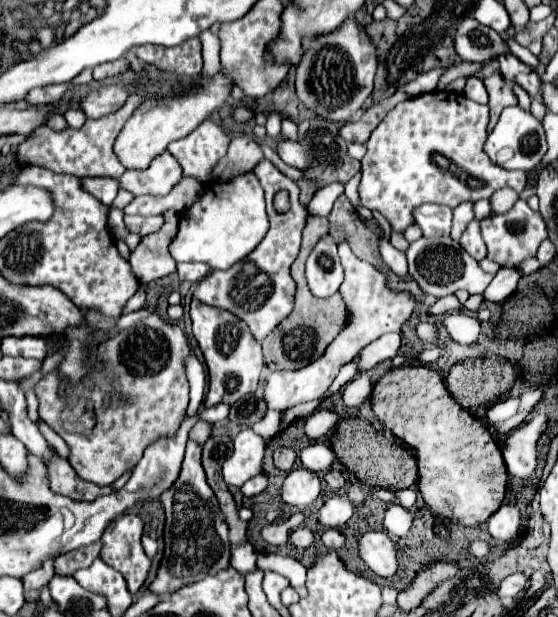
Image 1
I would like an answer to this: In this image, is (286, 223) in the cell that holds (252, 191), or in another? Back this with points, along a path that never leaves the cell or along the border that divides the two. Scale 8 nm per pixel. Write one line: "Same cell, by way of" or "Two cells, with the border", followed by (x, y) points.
Two cells, with the border (220, 270), (229, 270), (236, 262), (245, 260), (248, 254), (255, 250), (256, 246), (262, 242), (269, 230), (265, 192), (258, 177), (252, 171)

